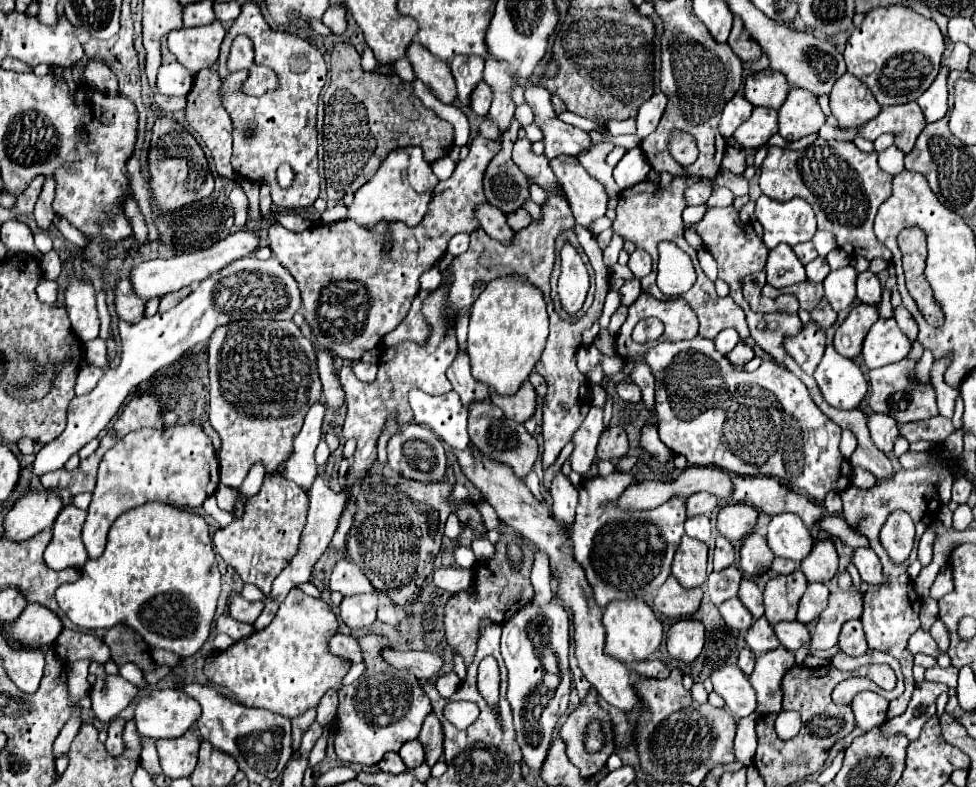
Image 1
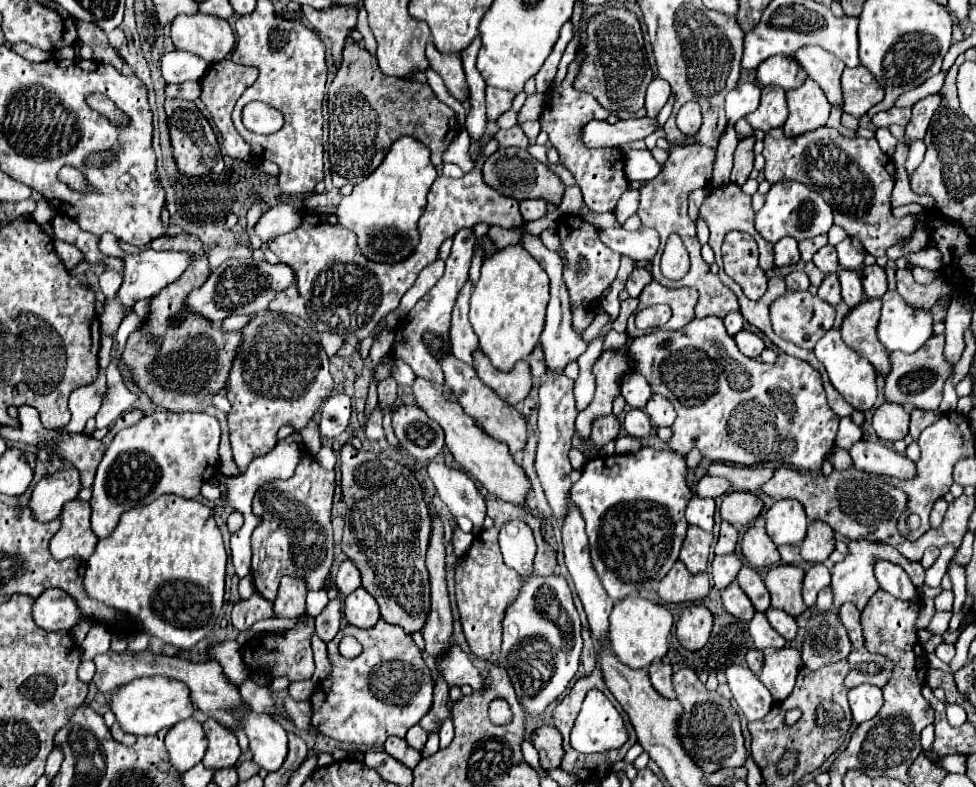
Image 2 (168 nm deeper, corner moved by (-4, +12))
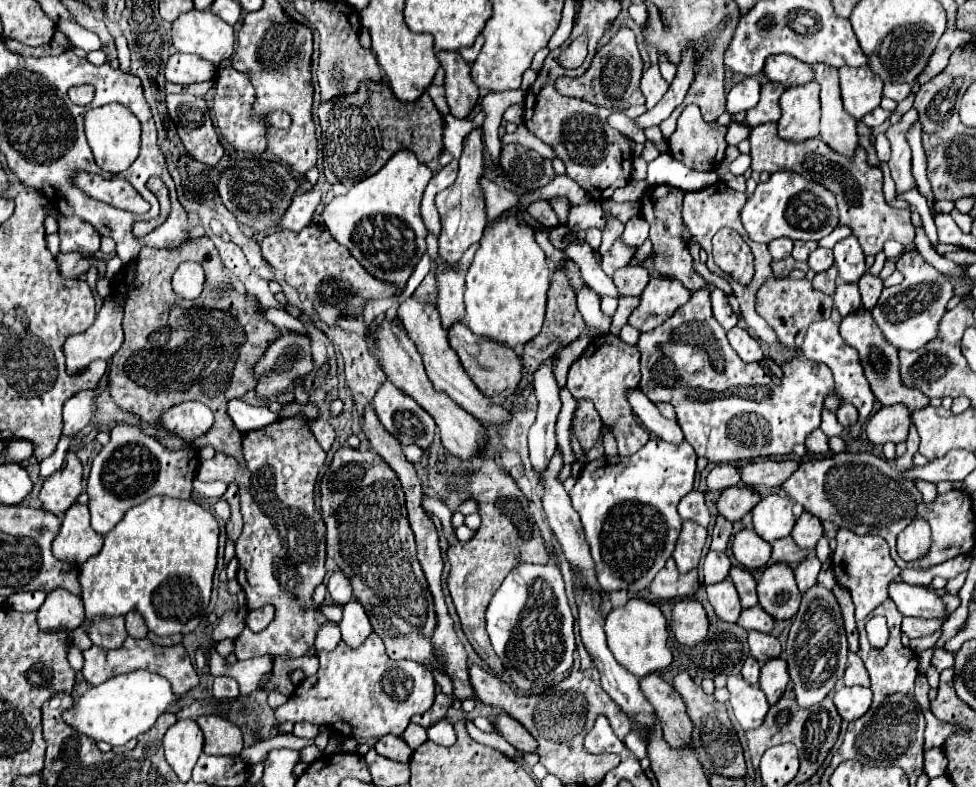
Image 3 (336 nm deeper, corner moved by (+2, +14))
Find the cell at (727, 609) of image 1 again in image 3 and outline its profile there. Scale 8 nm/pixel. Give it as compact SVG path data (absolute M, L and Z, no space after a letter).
M724 579L722 583L716 583L716 585L708 585L708 601L710 605L714 607L716 615L722 619L722 621L732 621L736 623L740 613L742 613L742 605L740 605L740 599L738 599L738 593L736 593L736 587Z

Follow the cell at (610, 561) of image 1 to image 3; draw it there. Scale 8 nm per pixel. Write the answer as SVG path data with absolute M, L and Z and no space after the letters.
M650 439L640 451L636 451L630 457L618 459L618 463L606 465L606 457L600 457L596 461L588 461L582 467L578 481L570 491L570 499L572 507L578 511L582 519L586 541L590 545L590 553L596 563L596 577L602 589L608 591L626 589L638 593L652 583L652 577L656 577L656 573L672 557L683 523L676 511L676 505L686 493L692 491L694 475L696 475L696 453L692 445L688 445L688 441L672 445L664 443L662 439Z

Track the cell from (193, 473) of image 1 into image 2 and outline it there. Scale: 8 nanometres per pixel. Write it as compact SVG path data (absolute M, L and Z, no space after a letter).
M160 411L142 417L136 425L118 431L106 449L92 485L92 531L96 537L108 537L120 515L148 505L160 495L172 493L182 499L196 499L204 483L204 473L218 473L220 425L208 413L172 413Z

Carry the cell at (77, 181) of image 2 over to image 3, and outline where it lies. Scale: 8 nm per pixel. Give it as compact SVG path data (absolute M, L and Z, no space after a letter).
M74 171L72 185L84 191L88 197L104 201L116 209L130 213L146 213L150 205L138 195L138 191L124 179L102 179L86 171Z

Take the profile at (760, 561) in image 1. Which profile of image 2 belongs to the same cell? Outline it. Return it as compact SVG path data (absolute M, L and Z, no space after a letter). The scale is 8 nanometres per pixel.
M750 527L742 537L740 549L752 567L772 567L780 561L778 547L772 543L764 527Z

